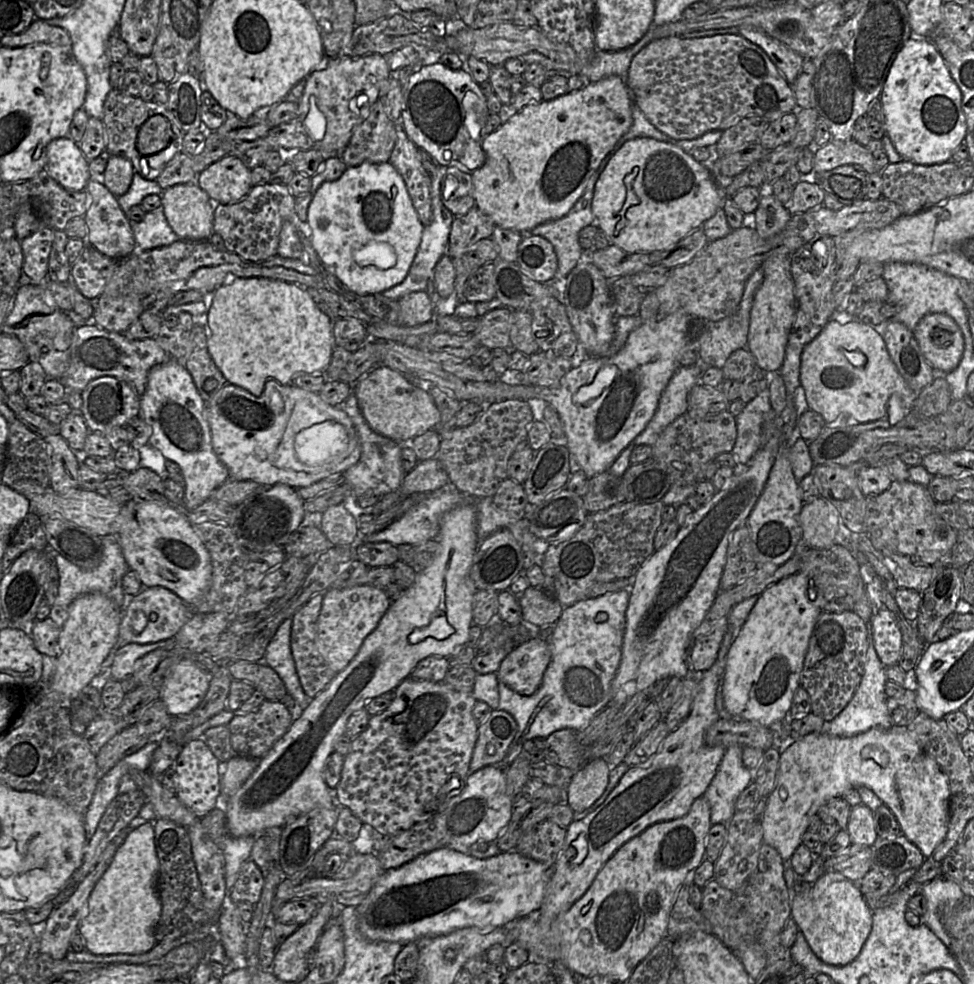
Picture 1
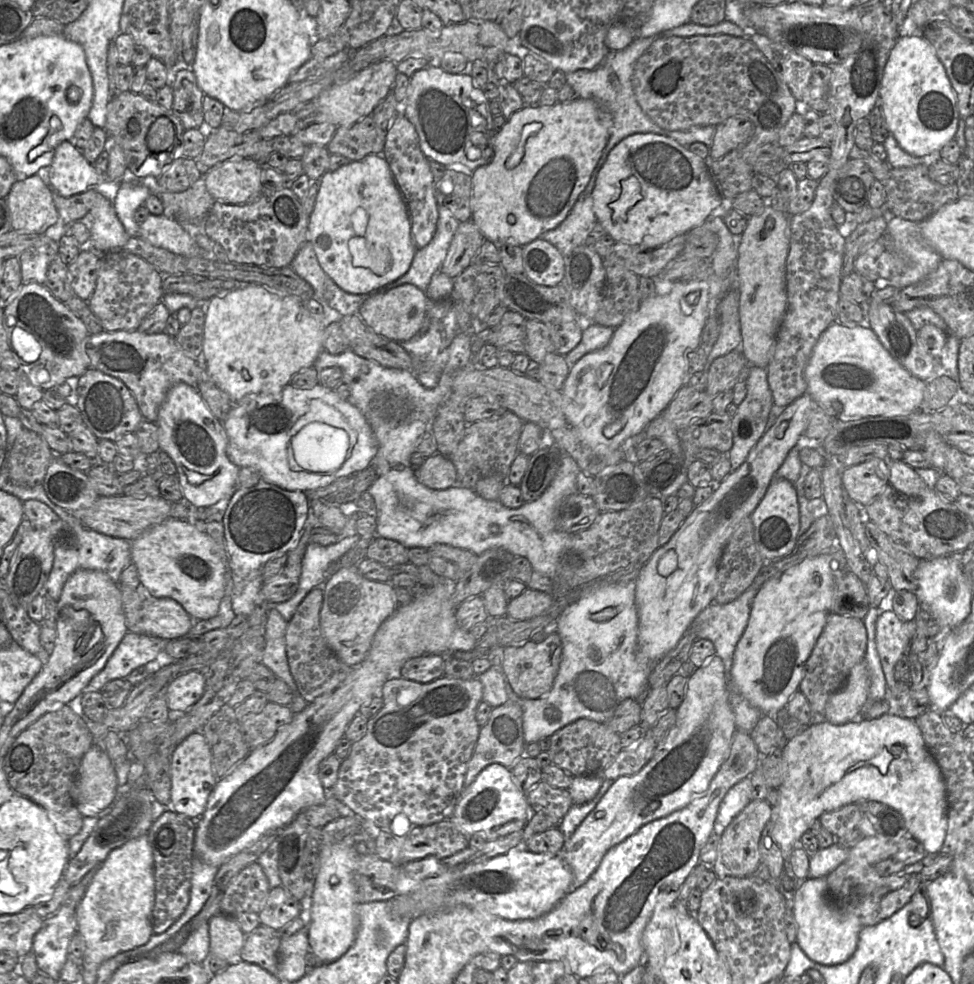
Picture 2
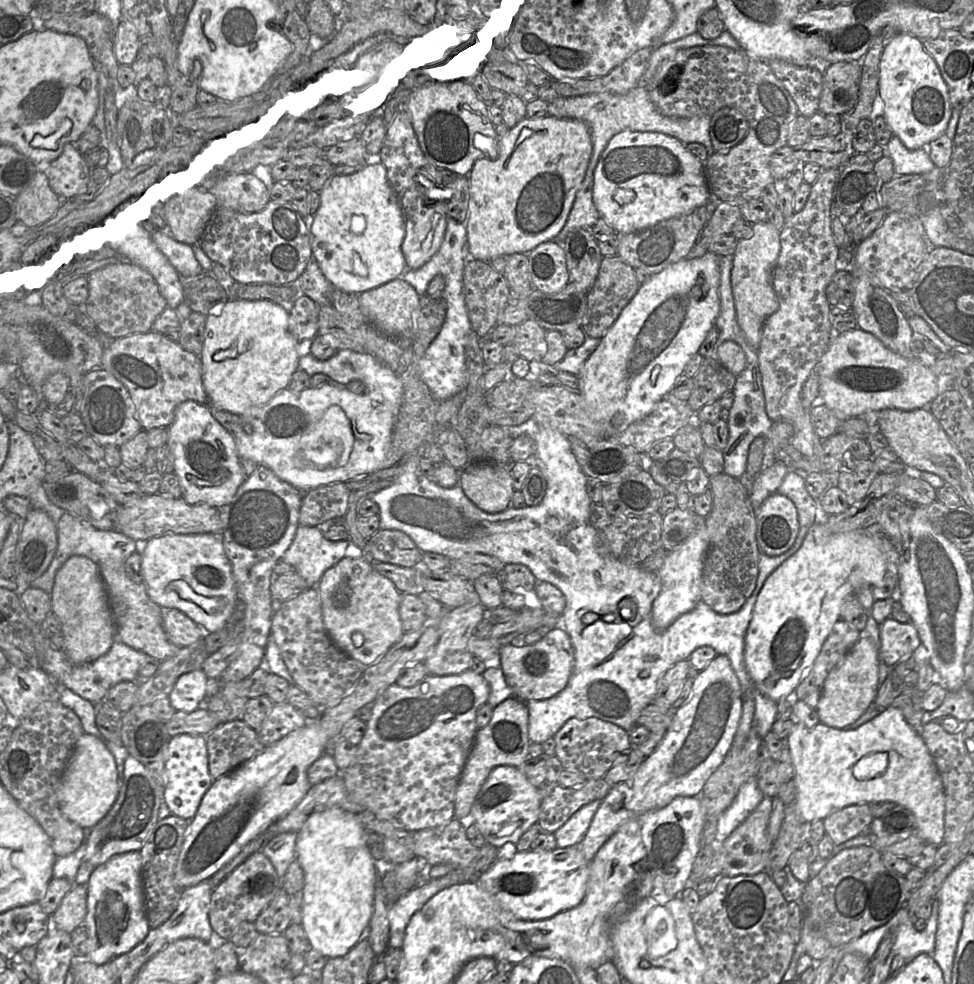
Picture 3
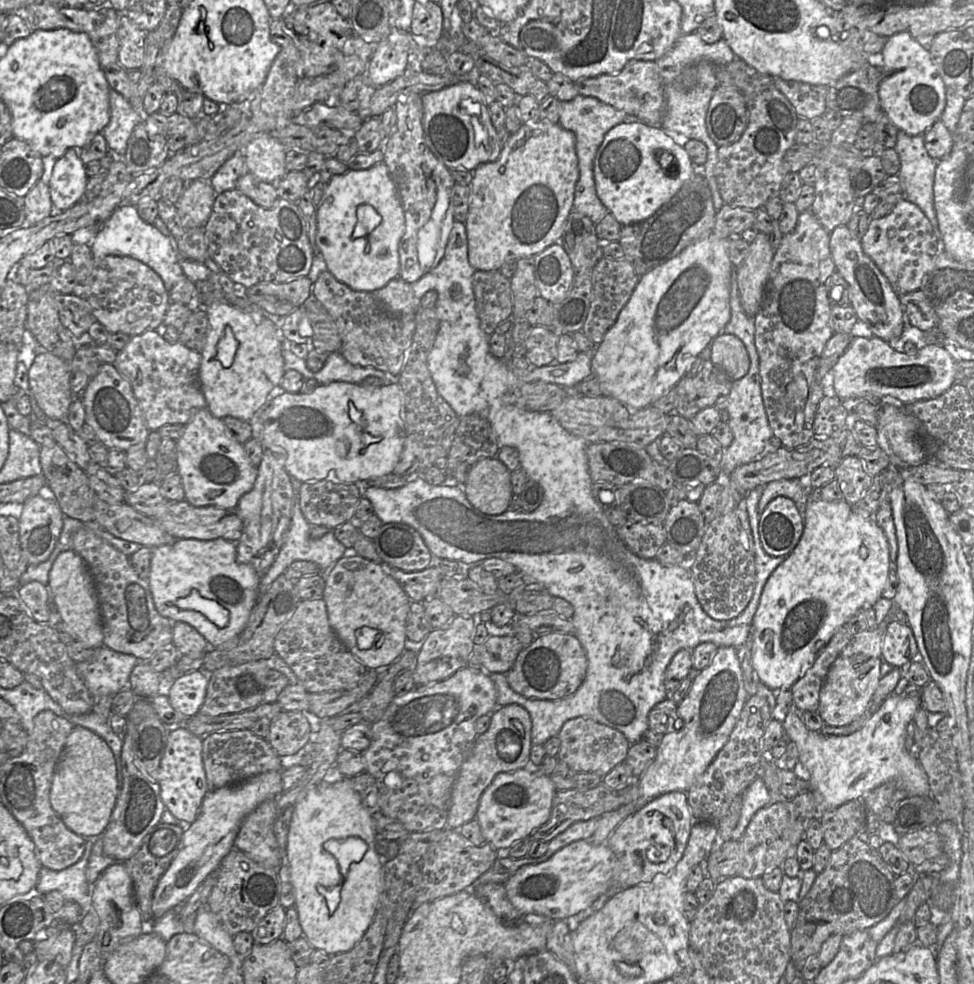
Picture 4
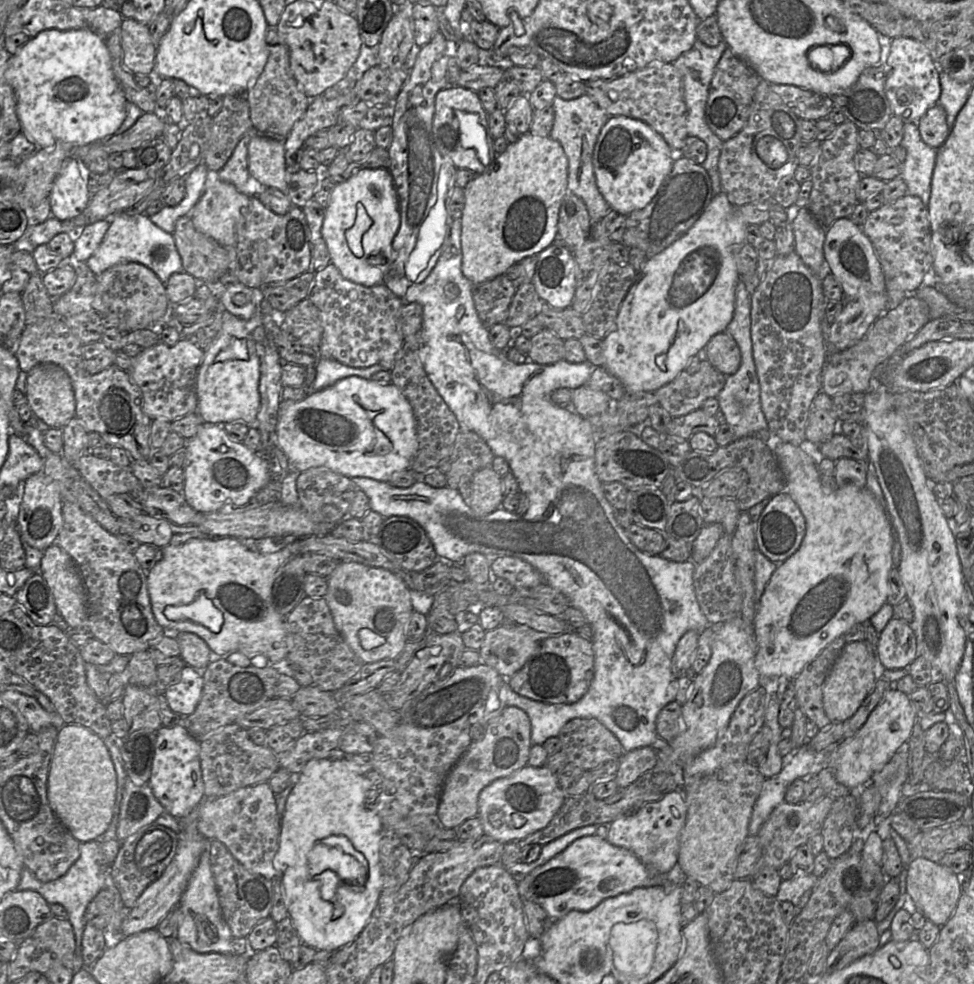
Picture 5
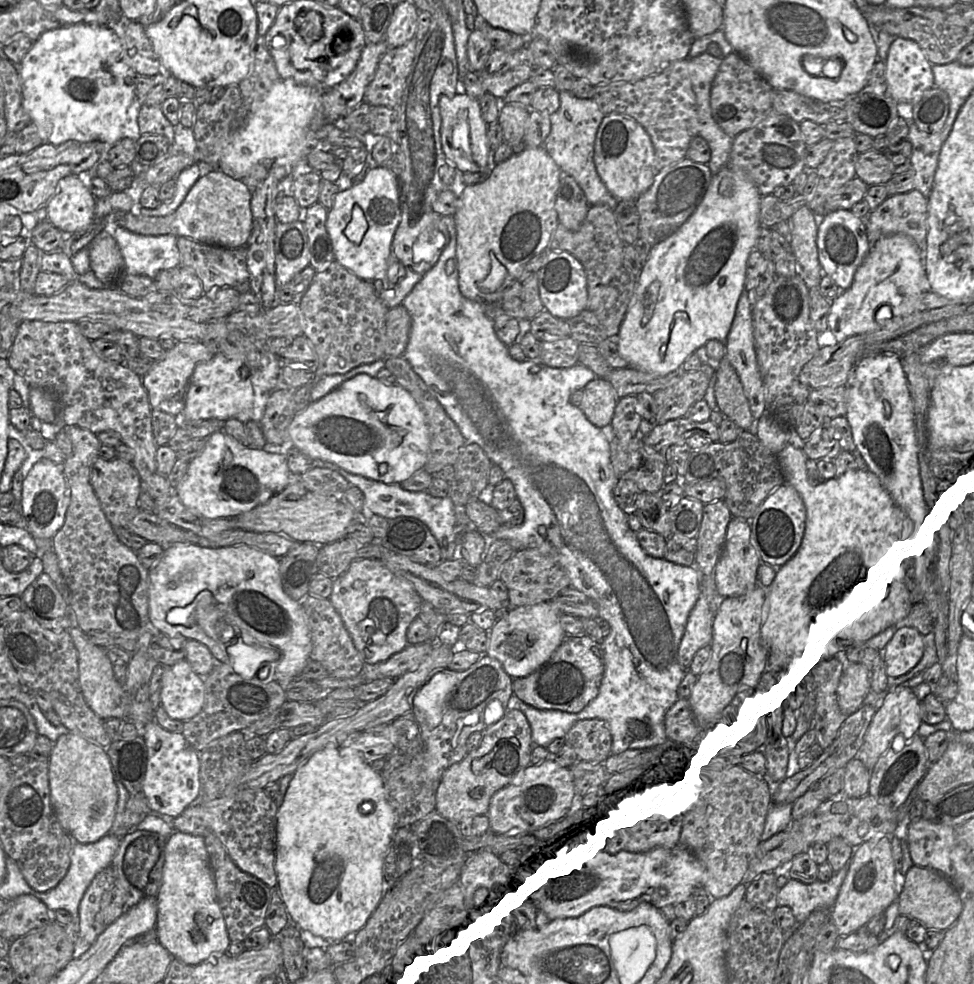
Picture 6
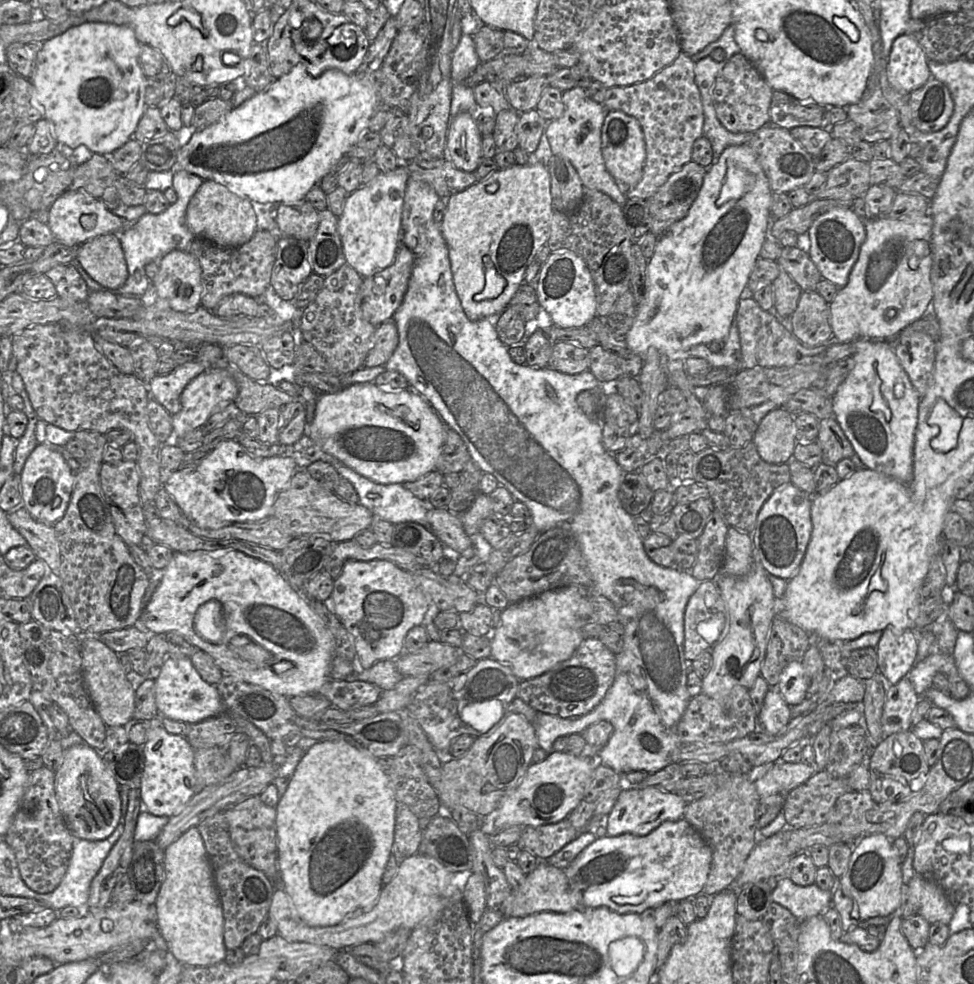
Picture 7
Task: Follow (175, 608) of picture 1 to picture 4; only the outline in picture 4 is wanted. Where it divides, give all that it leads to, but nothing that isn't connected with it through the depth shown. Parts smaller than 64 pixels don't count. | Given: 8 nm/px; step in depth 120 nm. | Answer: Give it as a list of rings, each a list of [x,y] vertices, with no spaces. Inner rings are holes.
[[[172,621],[172,636],[179,655],[192,659],[204,658],[213,647],[193,626],[182,621]]]

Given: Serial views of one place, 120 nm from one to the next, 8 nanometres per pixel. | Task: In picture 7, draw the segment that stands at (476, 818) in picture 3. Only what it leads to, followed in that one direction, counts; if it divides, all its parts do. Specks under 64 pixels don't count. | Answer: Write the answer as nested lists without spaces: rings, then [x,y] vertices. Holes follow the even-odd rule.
[[[562,751],[552,752],[539,764],[531,764],[522,782],[503,799],[498,808],[495,827],[540,827],[567,819],[584,799],[586,785],[597,762],[592,758],[577,757]]]

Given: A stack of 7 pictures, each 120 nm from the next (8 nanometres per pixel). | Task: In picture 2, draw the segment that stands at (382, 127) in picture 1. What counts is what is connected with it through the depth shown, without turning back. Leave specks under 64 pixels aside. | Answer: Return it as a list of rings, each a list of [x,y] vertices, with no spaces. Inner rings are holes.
[[[371,115],[350,127],[339,127],[327,145],[330,154],[339,154],[350,161],[359,161],[370,154],[382,154],[386,131],[380,129]]]

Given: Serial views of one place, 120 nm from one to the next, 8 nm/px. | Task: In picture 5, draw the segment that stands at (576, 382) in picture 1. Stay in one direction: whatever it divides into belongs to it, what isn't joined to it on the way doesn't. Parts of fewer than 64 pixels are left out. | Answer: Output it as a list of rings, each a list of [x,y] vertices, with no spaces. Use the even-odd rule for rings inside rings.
[[[726,193],[714,195],[700,218],[679,239],[649,258],[624,298],[614,326],[603,338],[604,367],[623,384],[627,394],[655,392],[674,380],[690,358],[716,334],[726,331],[735,308],[735,291],[740,280],[735,253],[746,240],[747,226]]]

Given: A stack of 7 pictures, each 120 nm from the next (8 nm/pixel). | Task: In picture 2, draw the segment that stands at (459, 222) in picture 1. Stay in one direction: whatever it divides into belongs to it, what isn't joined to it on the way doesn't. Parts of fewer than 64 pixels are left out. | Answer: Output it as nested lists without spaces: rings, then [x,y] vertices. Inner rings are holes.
[[[471,219],[460,222],[440,271],[451,278],[456,278],[473,263],[484,240],[482,233]]]

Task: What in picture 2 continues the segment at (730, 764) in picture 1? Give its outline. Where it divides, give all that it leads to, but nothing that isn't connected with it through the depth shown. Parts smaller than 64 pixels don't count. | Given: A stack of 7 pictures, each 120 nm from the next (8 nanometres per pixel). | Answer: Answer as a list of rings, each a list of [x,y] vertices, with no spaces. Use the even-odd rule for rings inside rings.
[[[750,776],[731,787],[722,802],[714,822],[713,833],[721,836],[733,819],[752,801]]]

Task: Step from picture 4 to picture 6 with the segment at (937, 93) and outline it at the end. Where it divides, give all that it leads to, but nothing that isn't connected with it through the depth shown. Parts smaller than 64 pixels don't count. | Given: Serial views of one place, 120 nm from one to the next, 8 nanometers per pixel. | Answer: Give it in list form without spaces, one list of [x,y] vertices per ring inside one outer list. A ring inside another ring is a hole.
[[[896,37],[890,45],[885,60],[885,78],[897,104],[914,105],[926,90],[934,86],[932,64],[915,41],[902,37]]]

